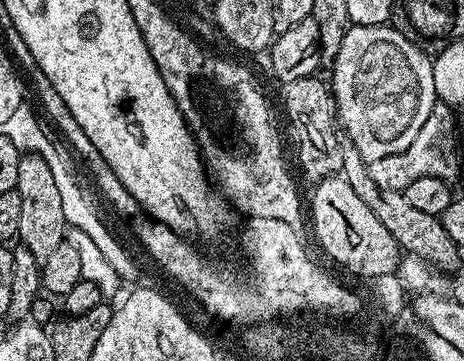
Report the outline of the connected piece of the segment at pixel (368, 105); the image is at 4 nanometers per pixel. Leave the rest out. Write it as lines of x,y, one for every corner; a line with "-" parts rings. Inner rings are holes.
351,25
346,38
342,38
342,50
330,65
339,127
367,161
402,154
438,103
430,56
415,39
407,40
392,27

